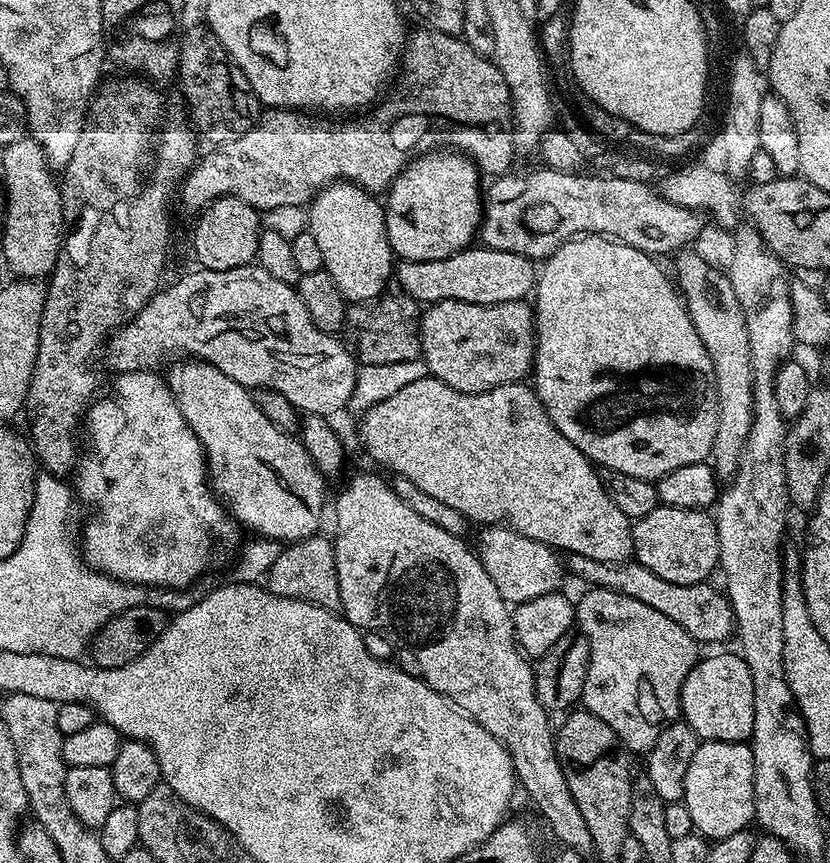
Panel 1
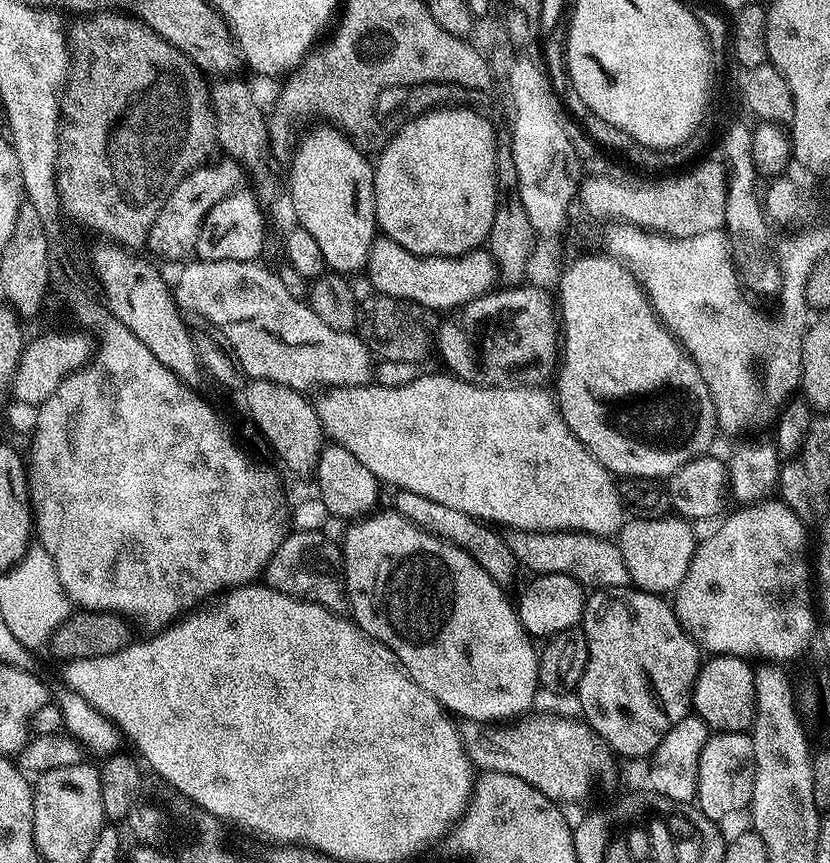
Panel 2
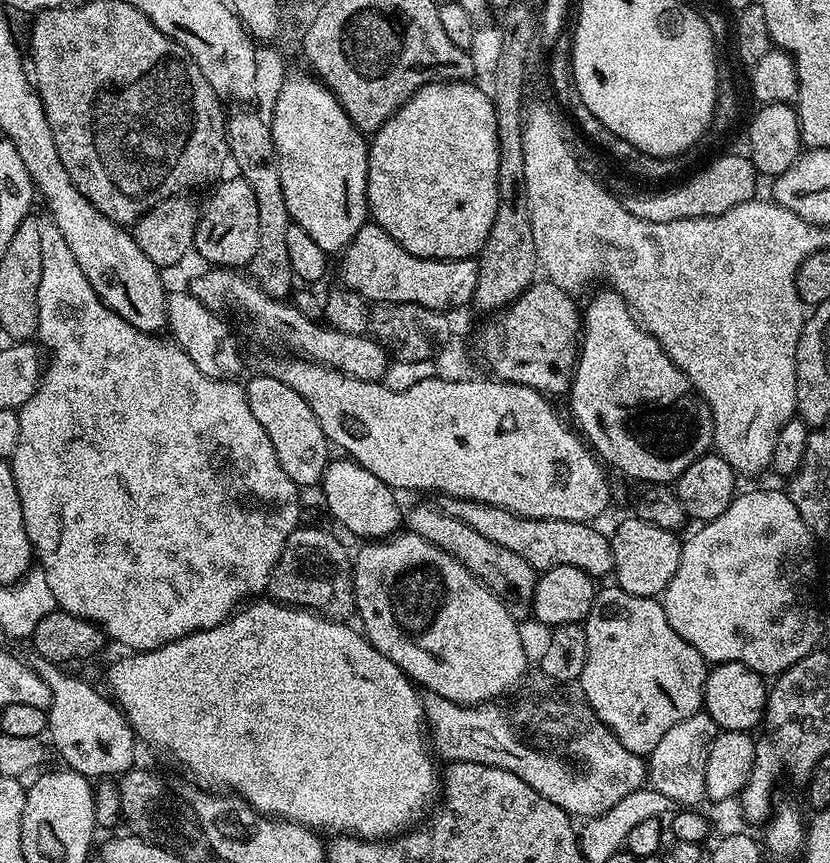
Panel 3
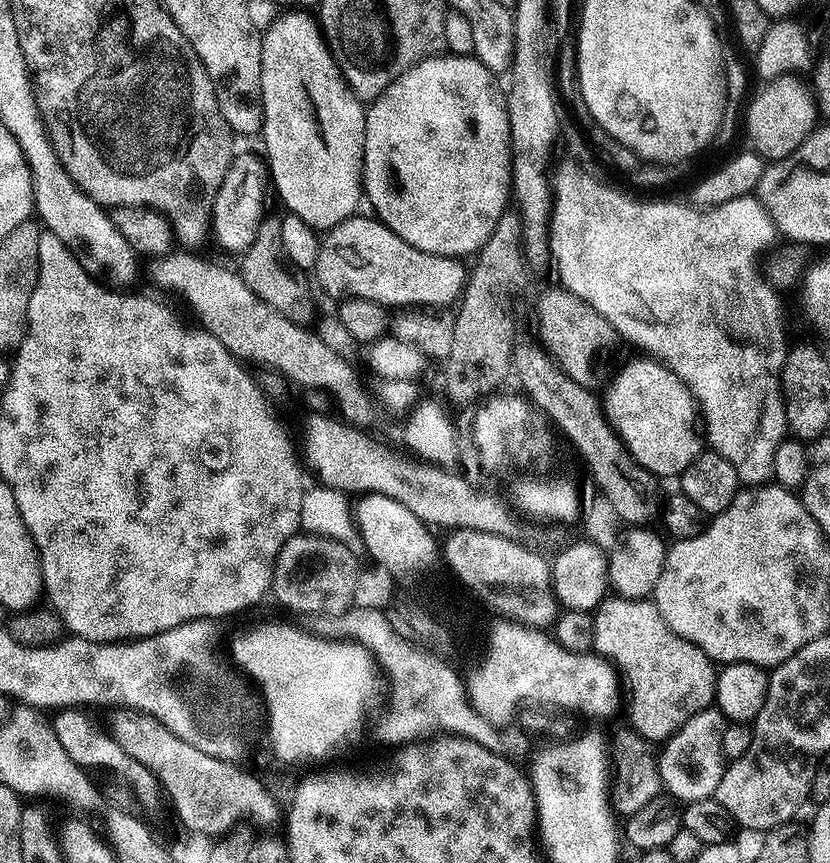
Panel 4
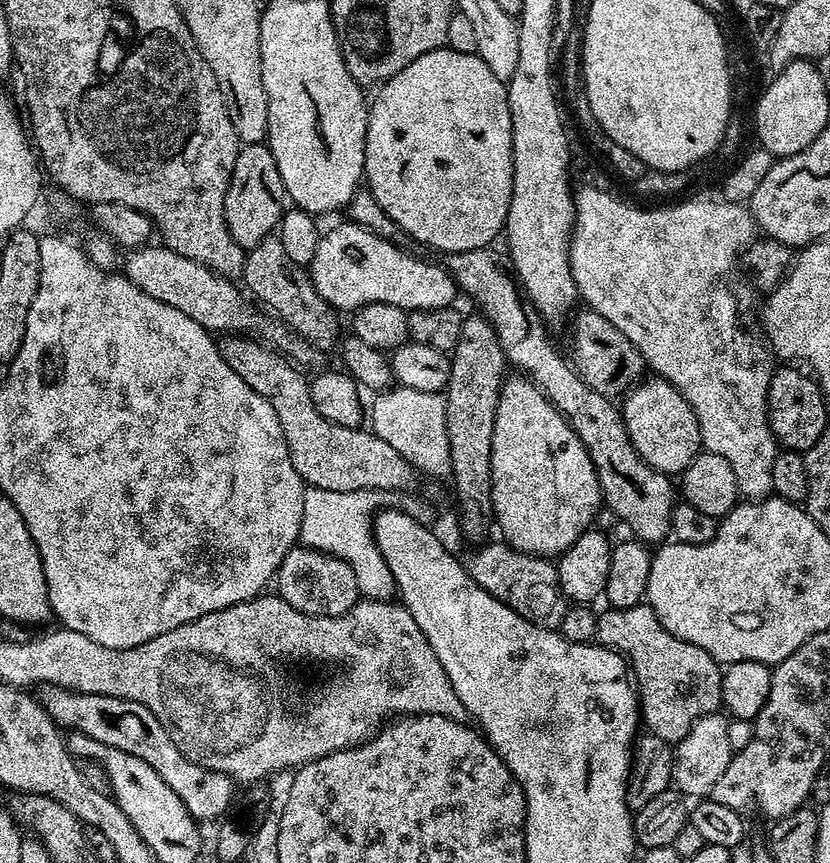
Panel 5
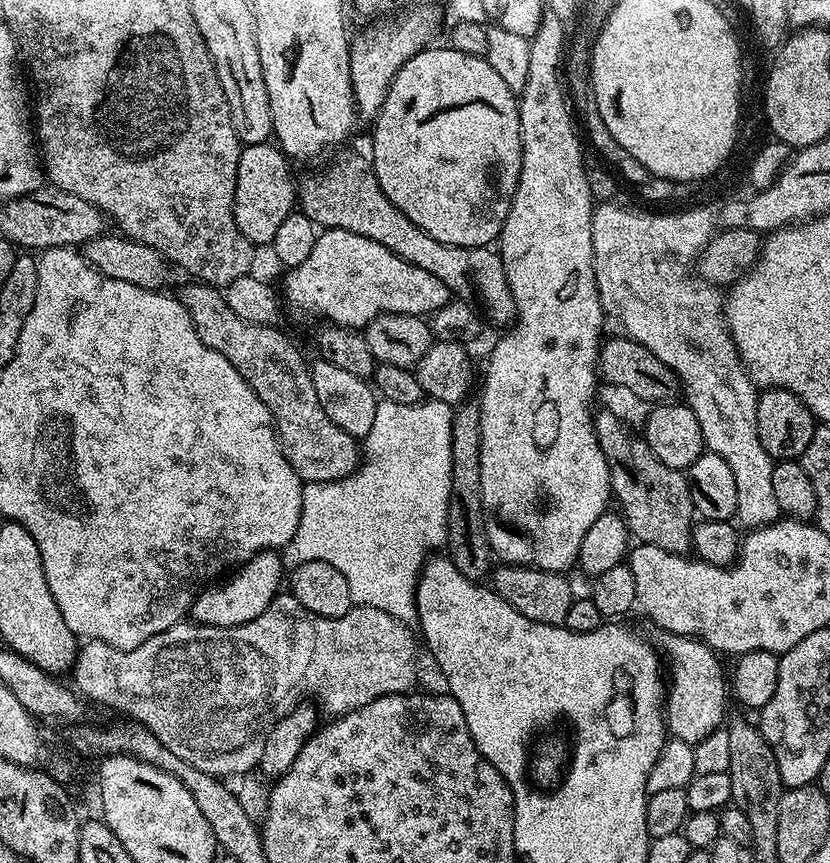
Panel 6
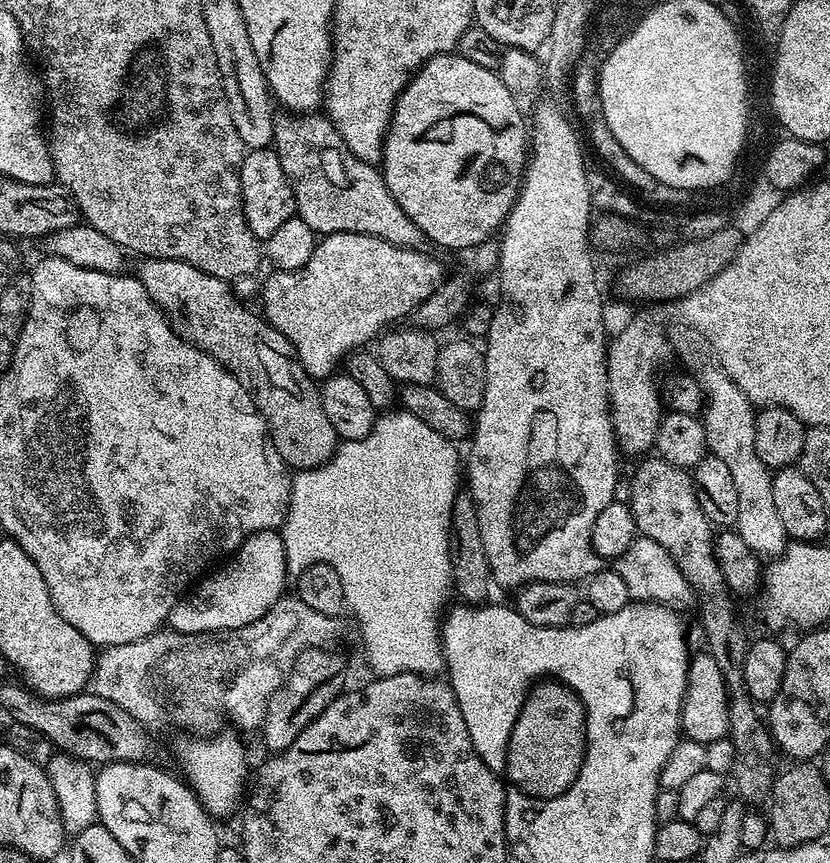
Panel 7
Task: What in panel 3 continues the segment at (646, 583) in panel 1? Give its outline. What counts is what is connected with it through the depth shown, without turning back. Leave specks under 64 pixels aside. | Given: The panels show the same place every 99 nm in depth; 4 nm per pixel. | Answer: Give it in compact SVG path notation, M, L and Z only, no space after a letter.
M448 498L443 501L442 510L462 522L466 522L482 538L514 551L529 562L537 572L553 569L554 566L578 566L593 578L609 575L612 572L613 552L609 537L596 530L591 523L566 519L530 519L518 516L502 507L483 504L477 500L457 500Z

